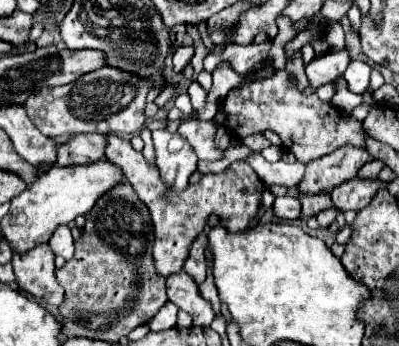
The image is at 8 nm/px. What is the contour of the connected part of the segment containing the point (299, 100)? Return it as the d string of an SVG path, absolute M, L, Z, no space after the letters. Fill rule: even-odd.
M296 51L284 69L274 69L270 77L256 79L232 89L226 99L220 103L220 113L224 115L224 127L234 137L248 137L252 133L264 133L266 129L274 131L284 147L296 155L300 163L310 163L318 157L328 155L344 145L366 147L366 133L360 121L342 115L330 105L318 99L318 95L306 95L304 89L308 87L308 79L304 73L302 53ZM288 75L296 75L298 89L288 85Z

